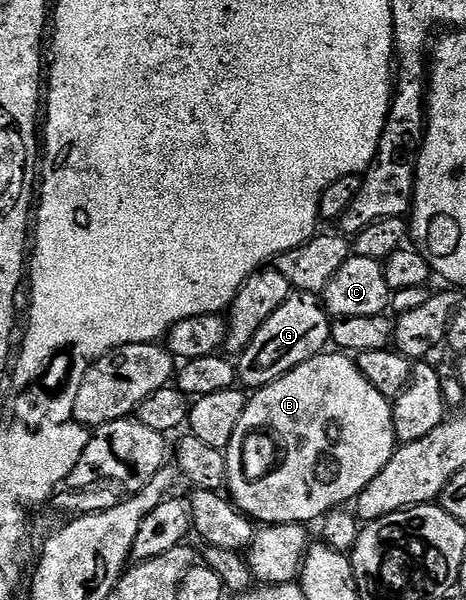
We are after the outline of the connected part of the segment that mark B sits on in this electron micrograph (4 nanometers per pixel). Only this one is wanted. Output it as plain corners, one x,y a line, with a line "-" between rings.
324,353
315,355
309,361
297,365
293,370
285,373
281,378
256,390
247,400
245,413
241,413
241,421
237,421
237,429
233,429
233,437
229,441
226,449
227,457
227,482
226,490
229,498
248,519
259,525
270,525
273,523
302,523
311,525
311,522
322,520
328,511
335,507
342,507
350,504
359,498
359,494
389,465
391,458
395,456
397,450
397,440
395,438
395,412
392,400
387,399
361,373
358,362
347,353

